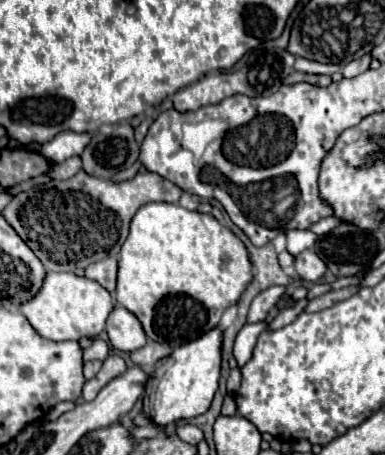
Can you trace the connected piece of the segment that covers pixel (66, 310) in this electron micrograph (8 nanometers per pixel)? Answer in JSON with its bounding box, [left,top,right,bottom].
[22,272,114,340]

